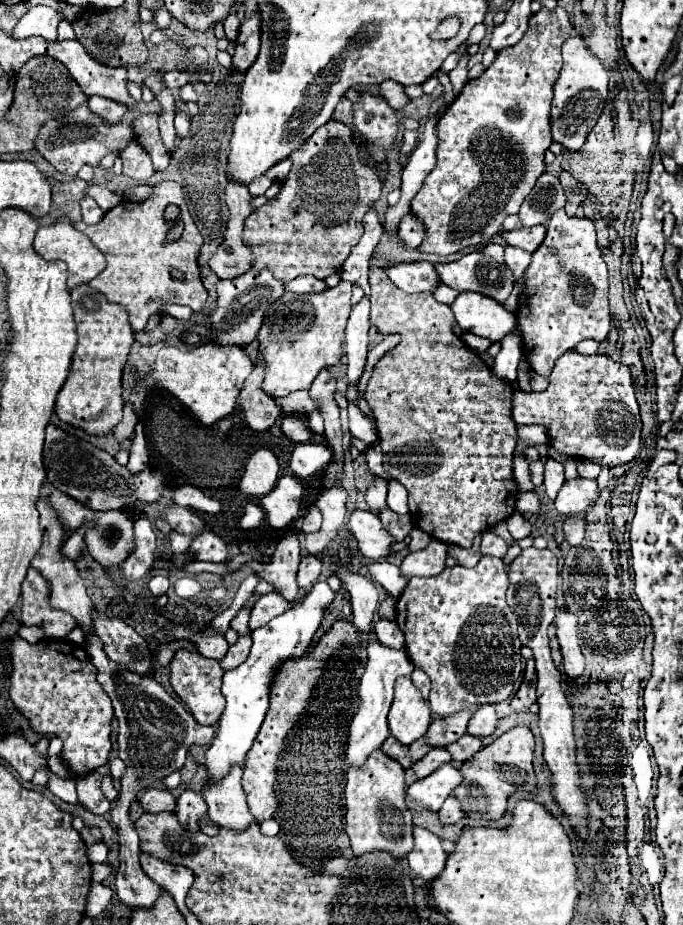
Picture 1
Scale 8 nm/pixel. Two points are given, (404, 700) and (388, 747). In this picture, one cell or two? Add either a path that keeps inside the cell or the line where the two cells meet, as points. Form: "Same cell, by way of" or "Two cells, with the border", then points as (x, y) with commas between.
Two cells, with the border (390, 735), (393, 735), (401, 744), (404, 745), (411, 745), (413, 742), (415, 742), (415, 740), (424, 737)

